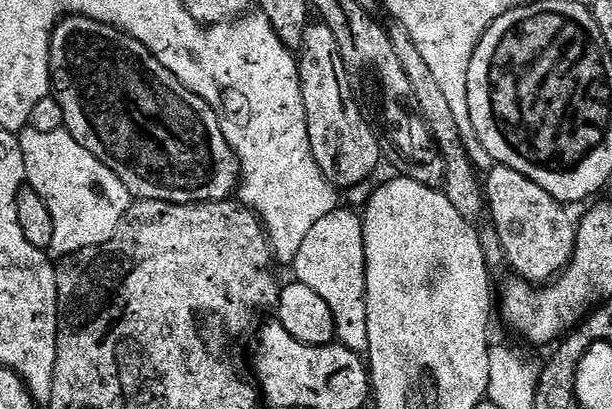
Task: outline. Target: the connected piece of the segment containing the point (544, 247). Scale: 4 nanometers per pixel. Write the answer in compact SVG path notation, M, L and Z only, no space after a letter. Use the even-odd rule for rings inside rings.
M496 165L483 178L482 188L486 198L486 209L492 213L491 228L498 231L498 239L504 248L504 259L507 268L512 268L517 278L522 281L531 281L540 287L560 276L568 268L572 260L572 251L576 246L577 226L568 218L568 213L561 202L555 201L550 191L542 191L534 179L526 179L522 171L514 171L505 165Z

